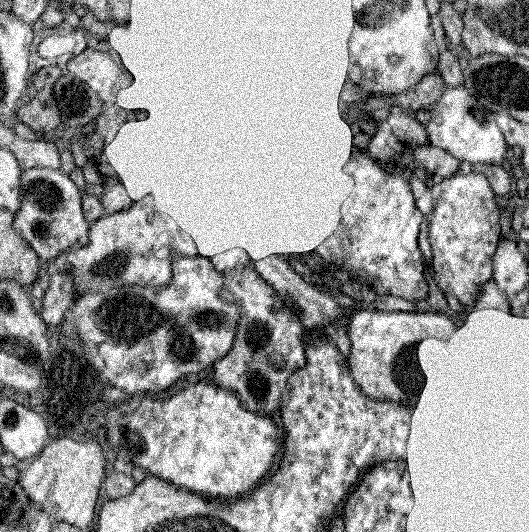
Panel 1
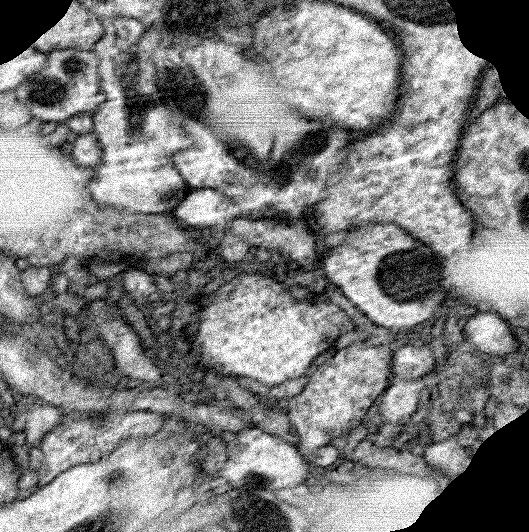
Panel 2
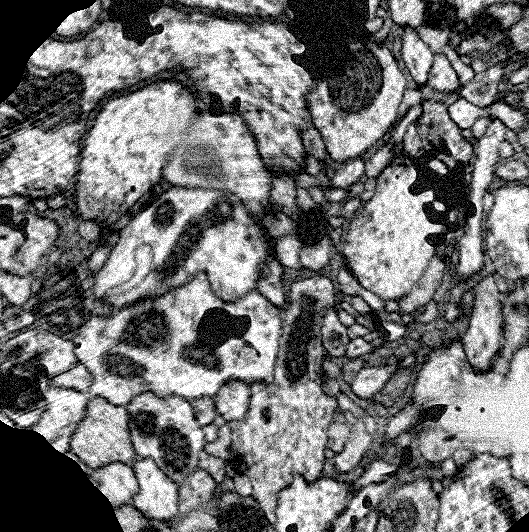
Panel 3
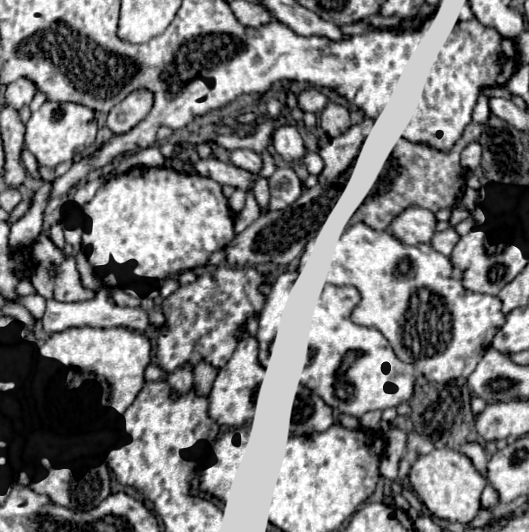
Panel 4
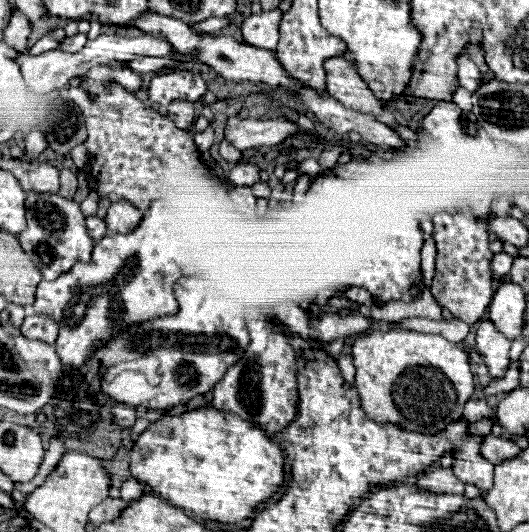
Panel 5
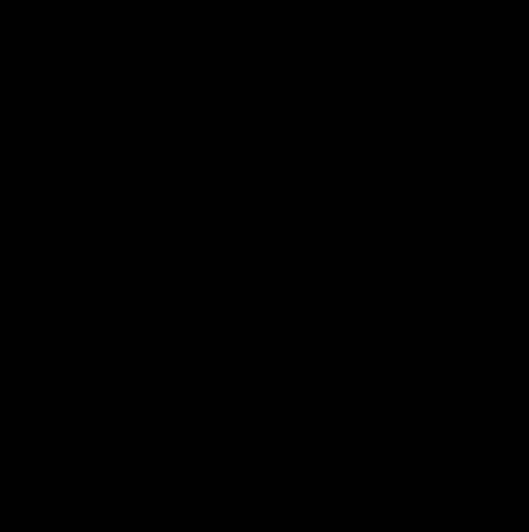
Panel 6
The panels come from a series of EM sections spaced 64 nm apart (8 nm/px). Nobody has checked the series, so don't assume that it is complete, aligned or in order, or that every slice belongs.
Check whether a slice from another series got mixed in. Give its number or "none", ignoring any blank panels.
none

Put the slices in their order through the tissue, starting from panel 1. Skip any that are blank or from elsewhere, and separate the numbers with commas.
1, 2, 5, 3, 4

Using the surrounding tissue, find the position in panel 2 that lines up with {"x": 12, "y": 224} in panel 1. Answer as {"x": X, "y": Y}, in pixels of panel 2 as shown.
{"x": 51, "y": 46}

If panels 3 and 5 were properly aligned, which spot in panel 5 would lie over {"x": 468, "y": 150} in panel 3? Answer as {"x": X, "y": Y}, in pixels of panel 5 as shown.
{"x": 474, "y": 234}

